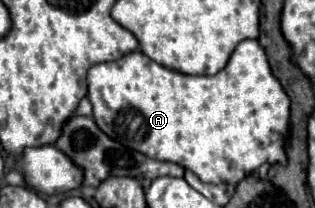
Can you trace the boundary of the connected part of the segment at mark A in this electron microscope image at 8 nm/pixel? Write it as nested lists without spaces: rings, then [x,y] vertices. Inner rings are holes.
[[[242,41],[234,53],[230,55],[230,61],[228,65],[208,77],[208,75],[200,75],[200,77],[194,77],[194,75],[184,75],[184,73],[178,73],[178,71],[172,71],[172,69],[166,69],[162,65],[158,65],[156,61],[148,59],[144,53],[140,51],[132,51],[128,55],[124,55],[122,59],[118,61],[108,61],[108,63],[98,63],[98,65],[92,65],[88,69],[88,99],[92,103],[92,109],[94,109],[94,121],[96,125],[108,135],[112,137],[114,141],[120,141],[122,143],[122,135],[124,135],[124,145],[130,147],[130,149],[136,149],[140,153],[144,153],[146,157],[152,157],[152,159],[158,159],[158,161],[170,161],[170,163],[176,163],[184,169],[190,169],[192,173],[198,175],[200,181],[204,183],[240,183],[248,173],[256,171],[262,163],[286,163],[286,153],[284,153],[284,143],[286,143],[286,135],[288,135],[288,117],[290,117],[290,99],[288,95],[284,93],[282,85],[278,83],[278,79],[272,75],[270,71],[270,65],[266,61],[266,53],[264,49],[260,47],[258,41]]]

